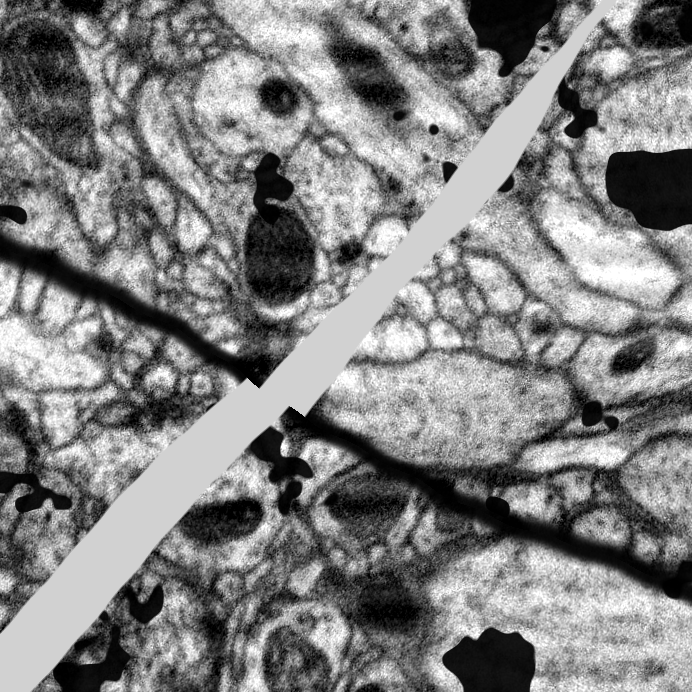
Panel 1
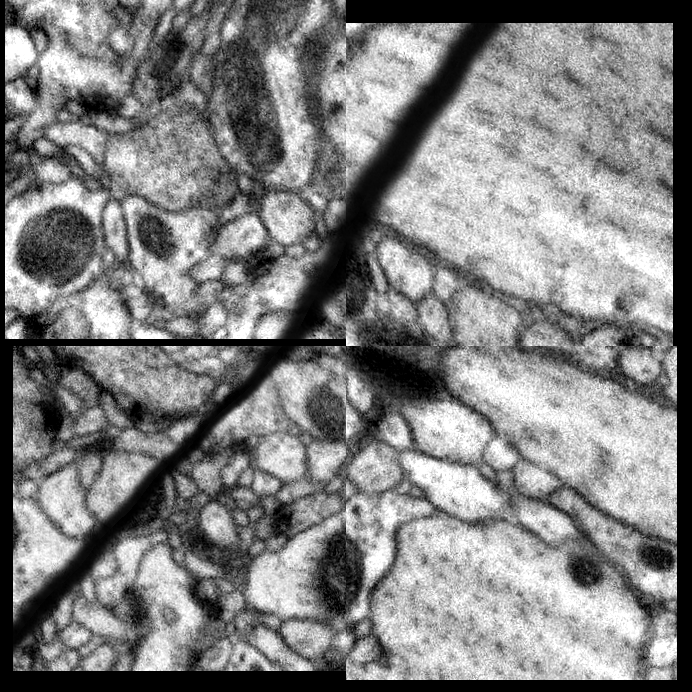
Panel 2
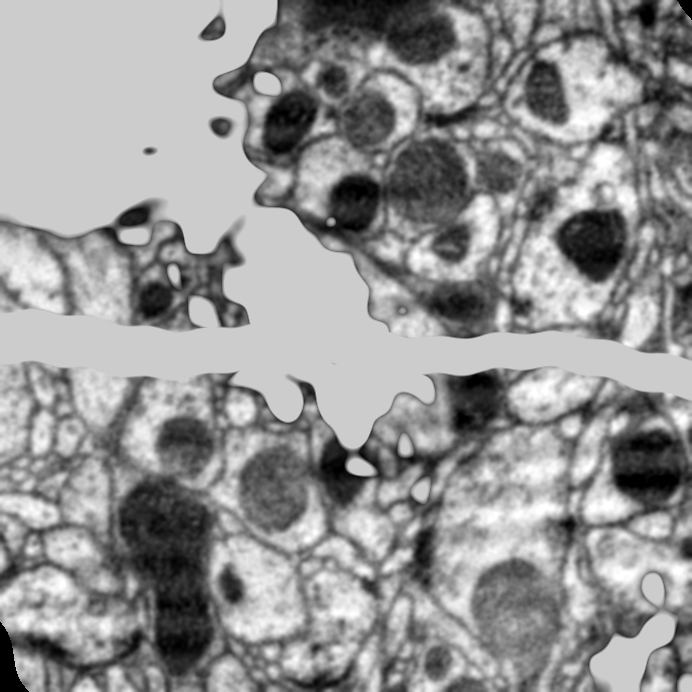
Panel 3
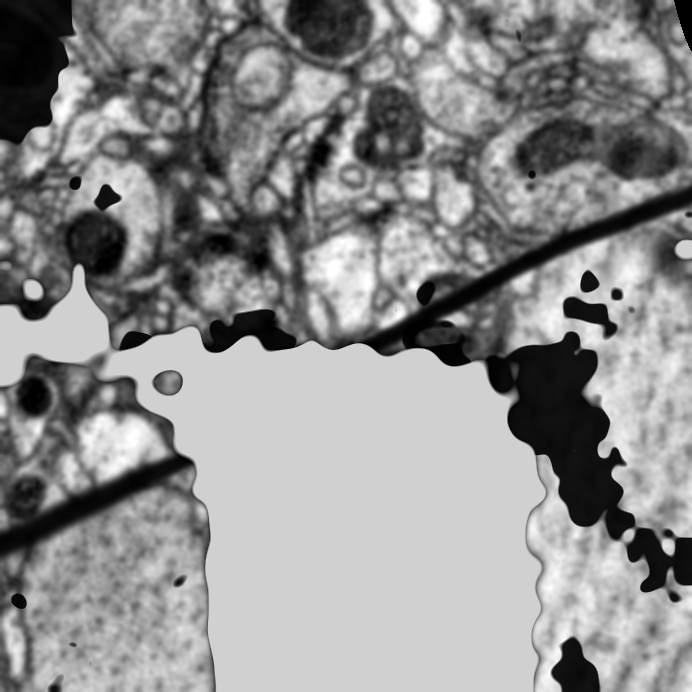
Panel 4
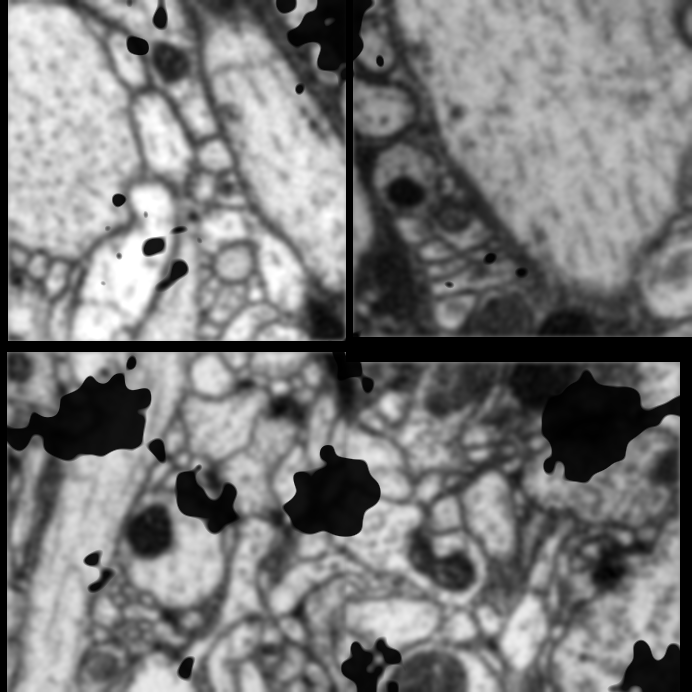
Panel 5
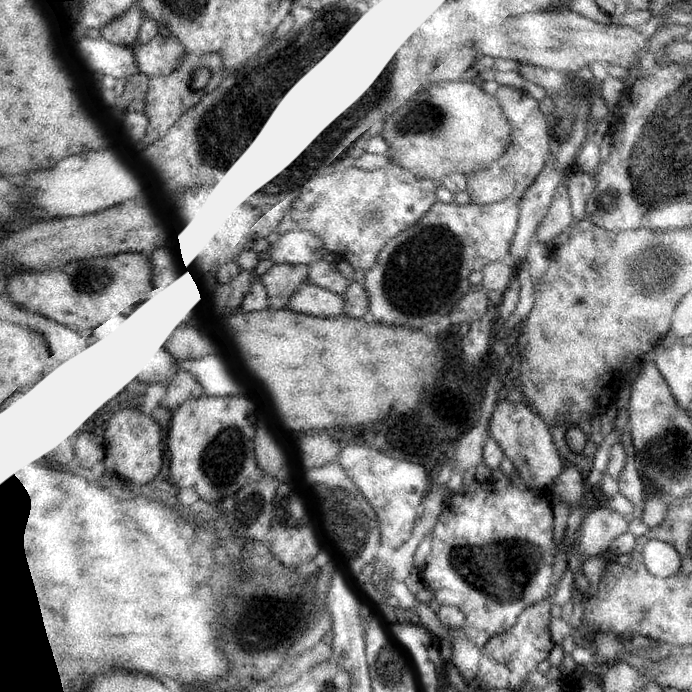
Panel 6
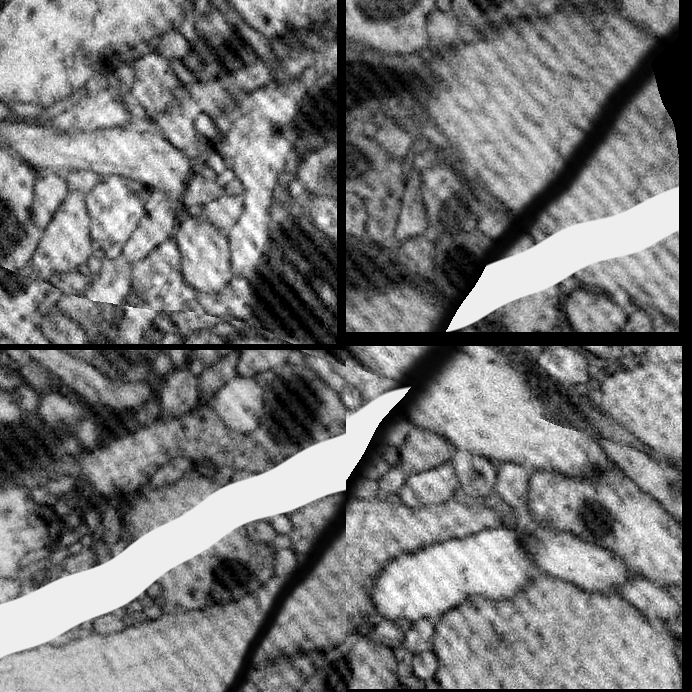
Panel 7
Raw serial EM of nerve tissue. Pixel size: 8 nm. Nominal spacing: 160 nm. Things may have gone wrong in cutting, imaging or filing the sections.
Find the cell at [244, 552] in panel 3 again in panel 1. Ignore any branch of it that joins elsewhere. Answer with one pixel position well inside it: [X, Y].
[243, 100]

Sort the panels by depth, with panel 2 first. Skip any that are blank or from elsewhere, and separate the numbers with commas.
2, 4, 5, 7, 1, 6, 3

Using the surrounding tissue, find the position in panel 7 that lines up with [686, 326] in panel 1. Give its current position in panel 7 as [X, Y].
[604, 544]

